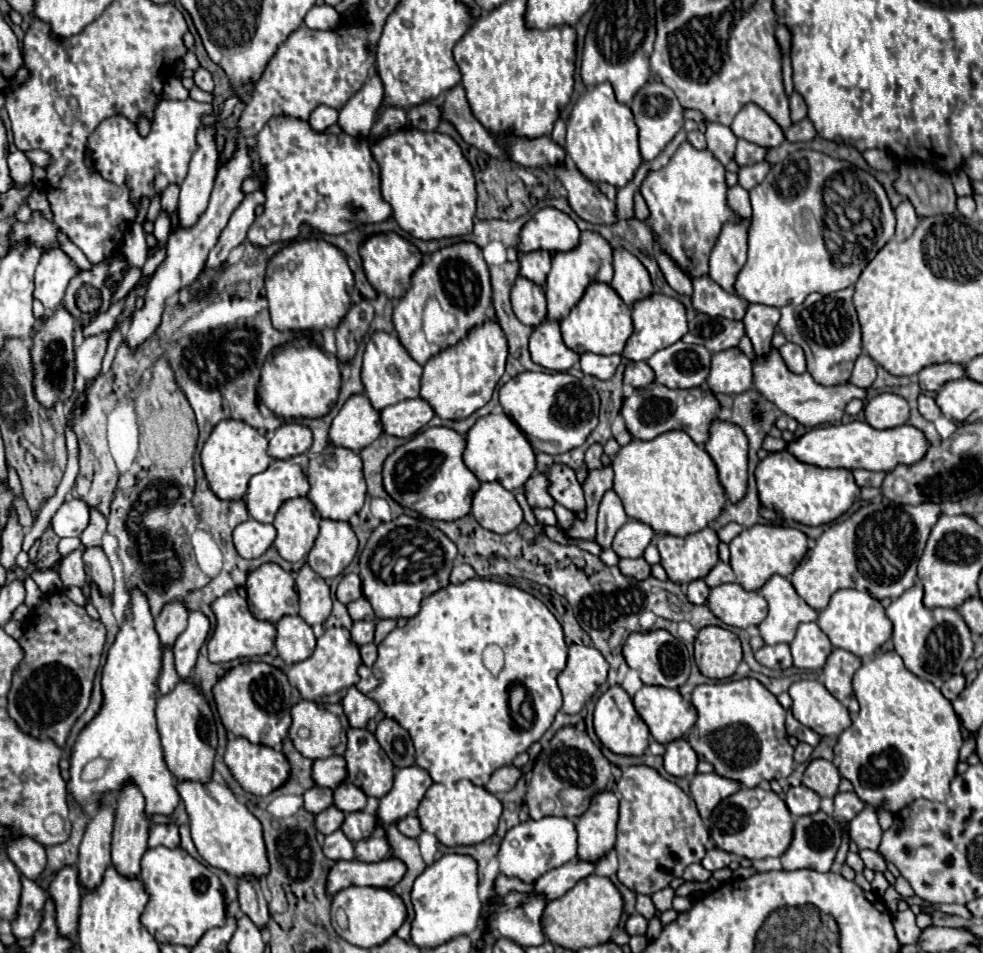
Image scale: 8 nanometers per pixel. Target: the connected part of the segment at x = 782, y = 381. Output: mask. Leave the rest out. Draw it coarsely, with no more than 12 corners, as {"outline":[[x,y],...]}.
{"outline":[[774,348],[754,360],[760,394],[802,426],[844,418],[854,384],[792,374]]}

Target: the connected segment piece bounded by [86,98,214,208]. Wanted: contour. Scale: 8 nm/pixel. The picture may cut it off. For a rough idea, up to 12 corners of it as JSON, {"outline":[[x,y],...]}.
{"outline":[[160,100],[148,136],[126,116],[87,140],[96,171],[142,198],[182,184],[212,104]]}

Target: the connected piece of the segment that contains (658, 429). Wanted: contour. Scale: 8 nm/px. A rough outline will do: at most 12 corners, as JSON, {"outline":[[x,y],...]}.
{"outline":[[708,388],[634,390],[622,404],[628,432],[652,440],[684,430],[708,440],[720,402]]}

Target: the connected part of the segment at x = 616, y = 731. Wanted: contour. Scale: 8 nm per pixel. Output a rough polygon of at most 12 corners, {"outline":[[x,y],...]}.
{"outline":[[610,686],[594,710],[598,740],[642,756],[650,730],[632,698]]}

